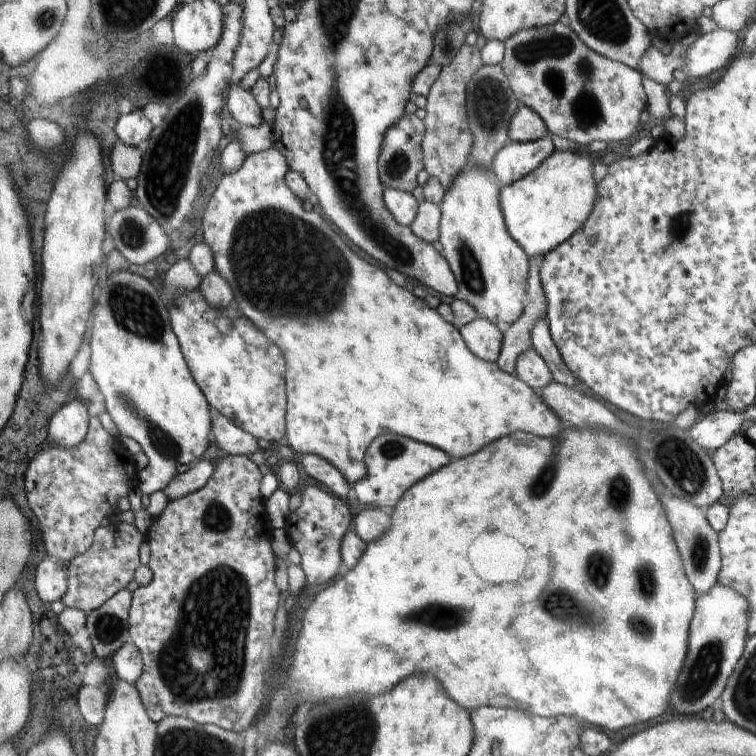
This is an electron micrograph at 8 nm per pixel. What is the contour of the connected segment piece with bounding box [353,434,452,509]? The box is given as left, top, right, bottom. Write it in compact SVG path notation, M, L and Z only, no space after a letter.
M382 434L374 442L370 443L363 458L366 473L356 484L354 492L358 500L364 506L376 506L376 508L394 508L396 503L405 495L406 490L424 476L430 476L432 472L446 466L452 458L444 454L438 448L432 448L428 444L420 444L416 440L410 440L406 436L396 434Z

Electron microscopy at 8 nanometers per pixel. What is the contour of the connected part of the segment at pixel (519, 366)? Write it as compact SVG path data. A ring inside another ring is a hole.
M532 347L526 348L515 364L515 377L538 391L553 380L552 373L542 357Z

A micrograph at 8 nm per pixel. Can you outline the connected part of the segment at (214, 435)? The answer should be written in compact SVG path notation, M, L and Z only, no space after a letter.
M222 414L212 420L211 440L228 455L254 454L260 448L257 438L232 424Z

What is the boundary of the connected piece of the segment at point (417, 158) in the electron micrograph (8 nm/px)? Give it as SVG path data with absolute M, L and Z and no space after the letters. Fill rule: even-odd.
M405 113L393 127L386 130L377 162L378 176L383 188L398 188L404 192L413 192L417 186L416 176L424 169L422 147L425 134L423 120L414 113Z

